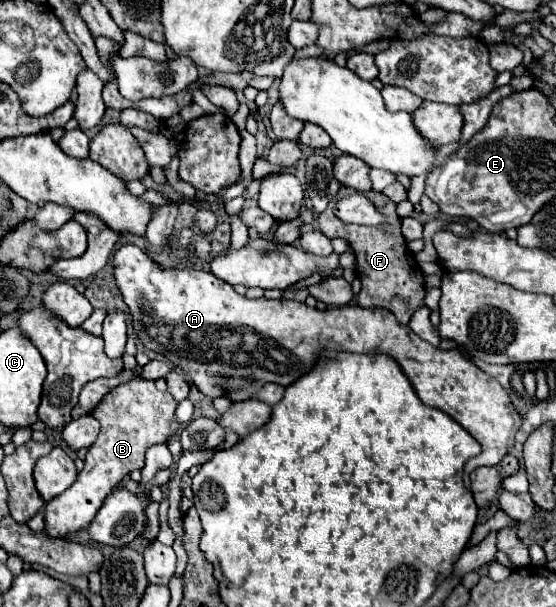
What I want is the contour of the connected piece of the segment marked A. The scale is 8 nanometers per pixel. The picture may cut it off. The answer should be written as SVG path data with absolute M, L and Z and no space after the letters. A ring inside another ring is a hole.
M131 244L121 246L113 254L113 266L115 266L113 268L115 282L123 294L125 304L129 306L139 342L153 352L161 352L169 362L185 370L191 376L193 384L209 398L217 398L223 394L233 402L239 402L249 398L253 392L257 392L265 382L277 382L289 386L299 376L311 370L313 348L319 346L325 346L331 352L347 350L359 354L387 354L399 362L403 372L409 376L417 396L427 406L439 408L445 414L449 414L483 446L483 452L471 458L464 467L463 481L469 490L471 472L479 466L499 464L503 456L509 452L509 448L515 444L515 434L523 422L523 416L513 406L507 390L493 376L489 376L473 362L469 362L459 348L441 350L437 346L427 344L407 324L397 322L397 318L391 316L391 312L387 312L385 308L361 308L355 304L343 308L317 310L295 300L265 300L265 298L249 300L237 294L231 284L219 280L211 272L161 268L153 264L153 260L141 248ZM237 352L245 354L245 362L237 360L235 356Z

